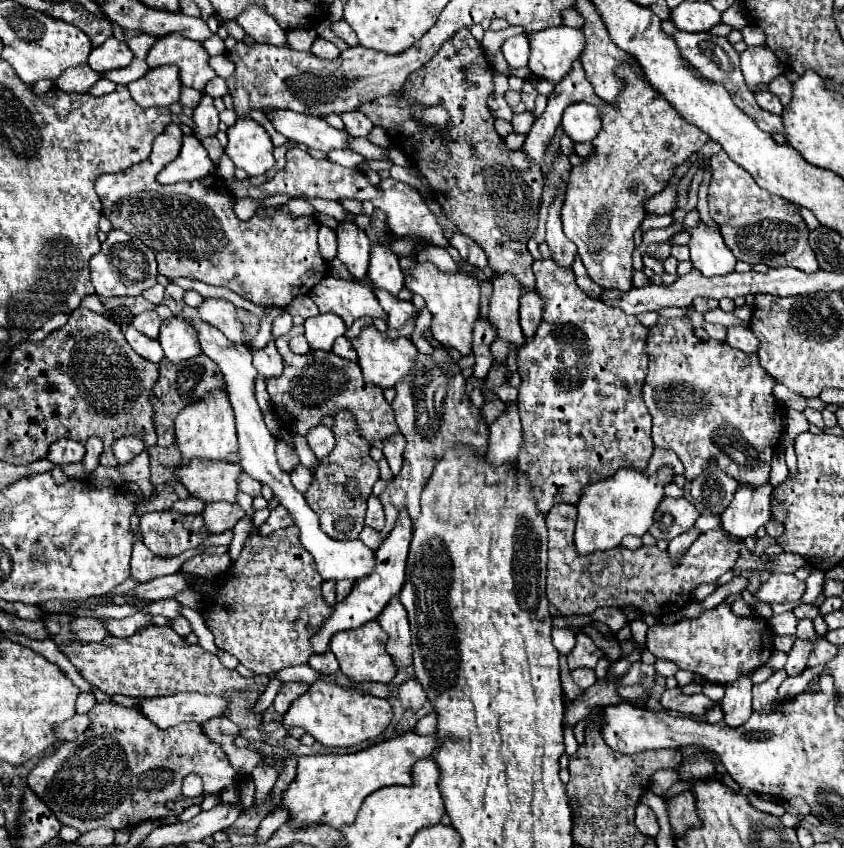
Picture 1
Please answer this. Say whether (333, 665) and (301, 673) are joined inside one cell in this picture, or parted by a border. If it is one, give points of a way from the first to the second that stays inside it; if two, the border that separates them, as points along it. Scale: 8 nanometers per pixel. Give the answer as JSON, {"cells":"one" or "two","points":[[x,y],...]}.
{"cells":"two","points":[[308,663],[309,666],[311,666],[311,668],[314,668],[320,675]]}

